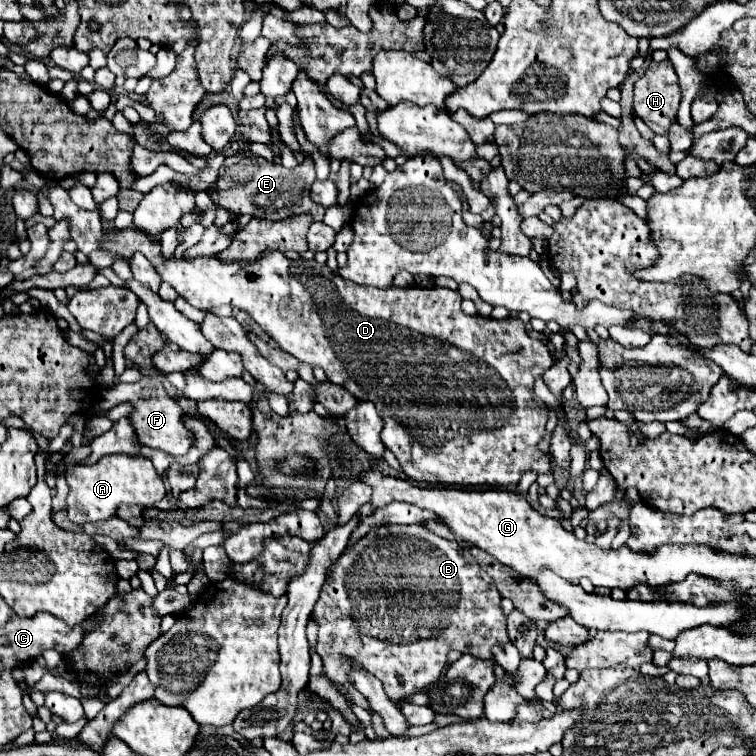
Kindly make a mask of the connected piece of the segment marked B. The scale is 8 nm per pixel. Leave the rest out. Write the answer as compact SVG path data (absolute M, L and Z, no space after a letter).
M385 525L371 529L351 549L347 549L323 585L323 593L313 609L313 619L319 625L315 653L323 659L325 675L341 685L347 703L355 704L373 713L371 705L350 683L347 672L351 661L365 665L375 675L391 701L401 705L407 697L437 683L447 663L447 651L457 649L481 659L493 659L491 649L509 641L505 629L505 615L501 609L501 593L477 561L457 541L433 535L421 525Z

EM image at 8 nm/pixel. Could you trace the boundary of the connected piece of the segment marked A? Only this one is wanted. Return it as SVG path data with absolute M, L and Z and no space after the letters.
M107 455L93 465L77 465L75 469L67 469L65 479L71 489L67 495L67 515L79 525L81 517L95 517L95 521L115 517L121 503L151 507L167 493L153 463L141 455Z

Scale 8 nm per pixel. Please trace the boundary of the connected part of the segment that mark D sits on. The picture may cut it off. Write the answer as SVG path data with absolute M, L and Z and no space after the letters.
M133 227L125 229L125 231L111 231L107 235L103 235L103 249L109 249L113 253L119 253L123 257L131 257L131 253L141 251L151 263L153 267L159 271L161 279L165 279L181 297L185 297L185 301L189 301L189 305L201 309L201 311L209 311L215 305L231 305L237 307L241 311L245 311L249 317L253 317L259 327L273 339L279 343L279 347L287 353L291 353L293 357L297 357L301 363L307 363L309 367L323 367L327 373L327 379L335 385L341 385L343 389L347 389L357 401L371 401L377 407L377 413L381 415L381 419L385 421L383 427L383 435L381 441L385 443L385 447L399 459L403 473L415 481L427 481L427 483L445 483L445 485L487 485L487 487L507 487L507 485L517 485L521 475L527 471L535 471L537 475L541 473L553 473L553 465L551 465L551 455L539 449L539 443L545 437L545 425L549 419L549 409L543 405L537 405L533 399L533 383L535 377L543 375L551 365L553 365L553 357L549 353L549 349L539 341L539 339L531 339L525 331L525 323L519 317L509 317L503 321L497 319L485 319L481 315L465 315L461 311L461 295L453 289L447 287L419 287L419 285L409 285L409 287L387 287L387 289L375 289L375 287L361 287L355 285L339 275L335 275L327 265L313 261L305 261L305 259L287 259L283 253L267 253L263 257L259 257L253 263L247 265L223 265L221 261L217 261L215 257L197 257L193 261L181 259L177 261L175 257L165 261L161 257L161 247L159 241L147 241L147 237L143 237L143 233L135 233Z

